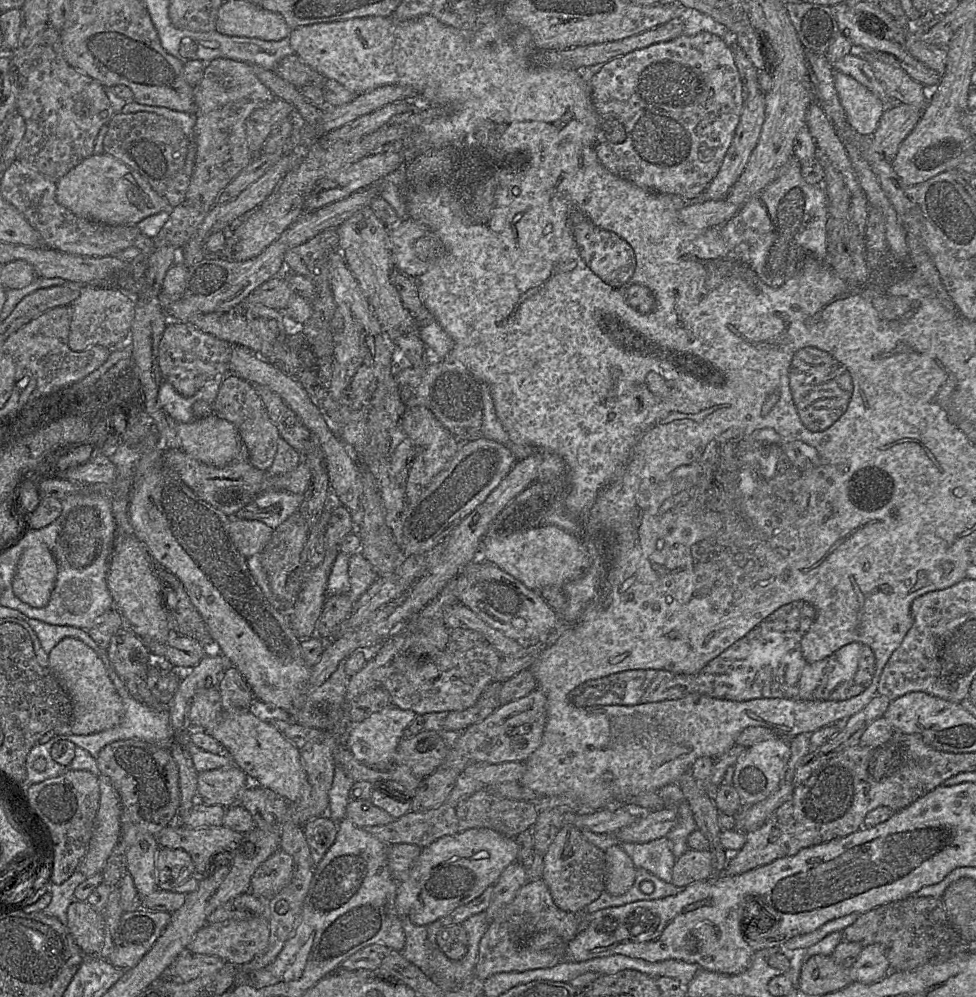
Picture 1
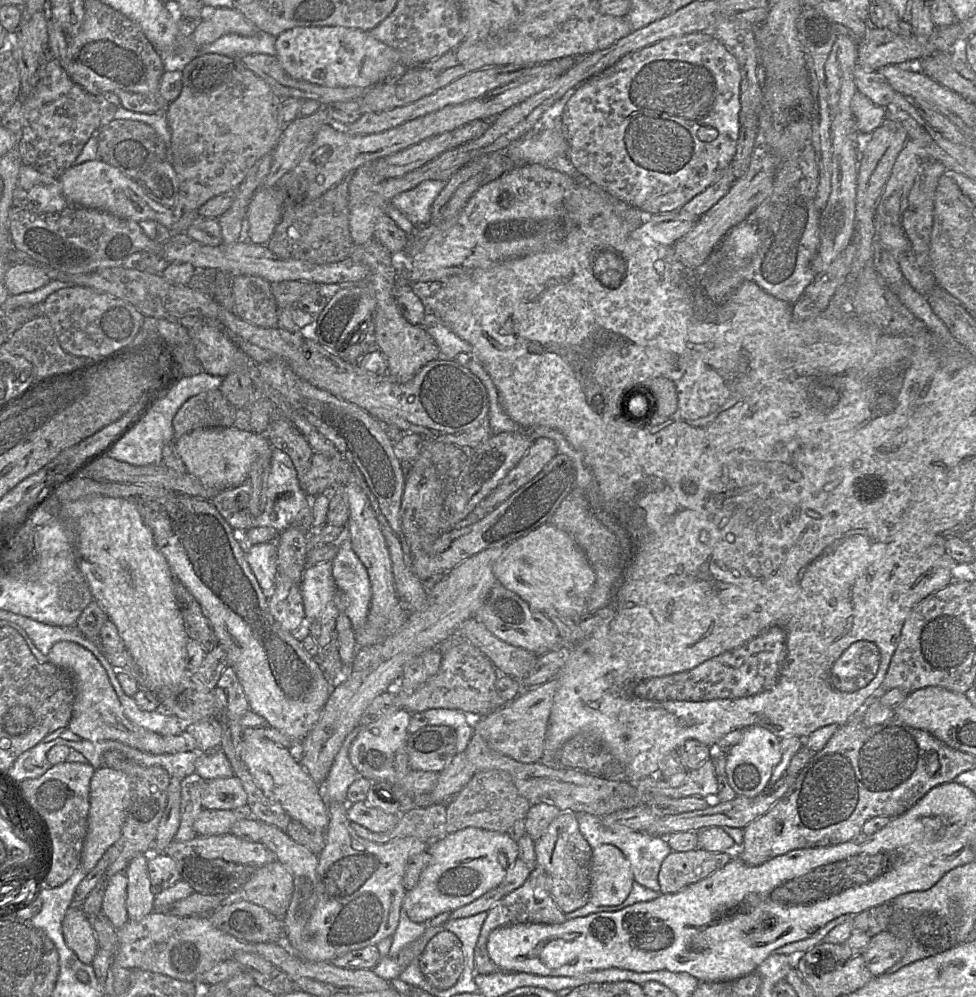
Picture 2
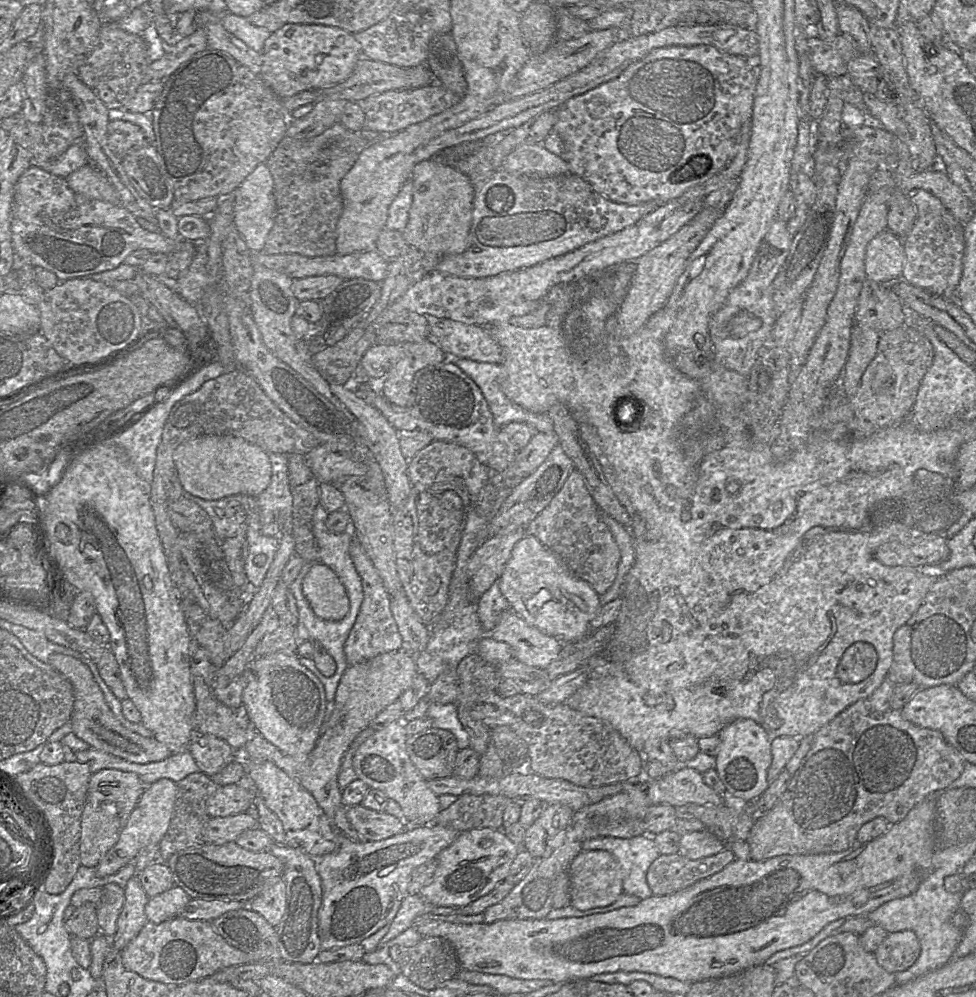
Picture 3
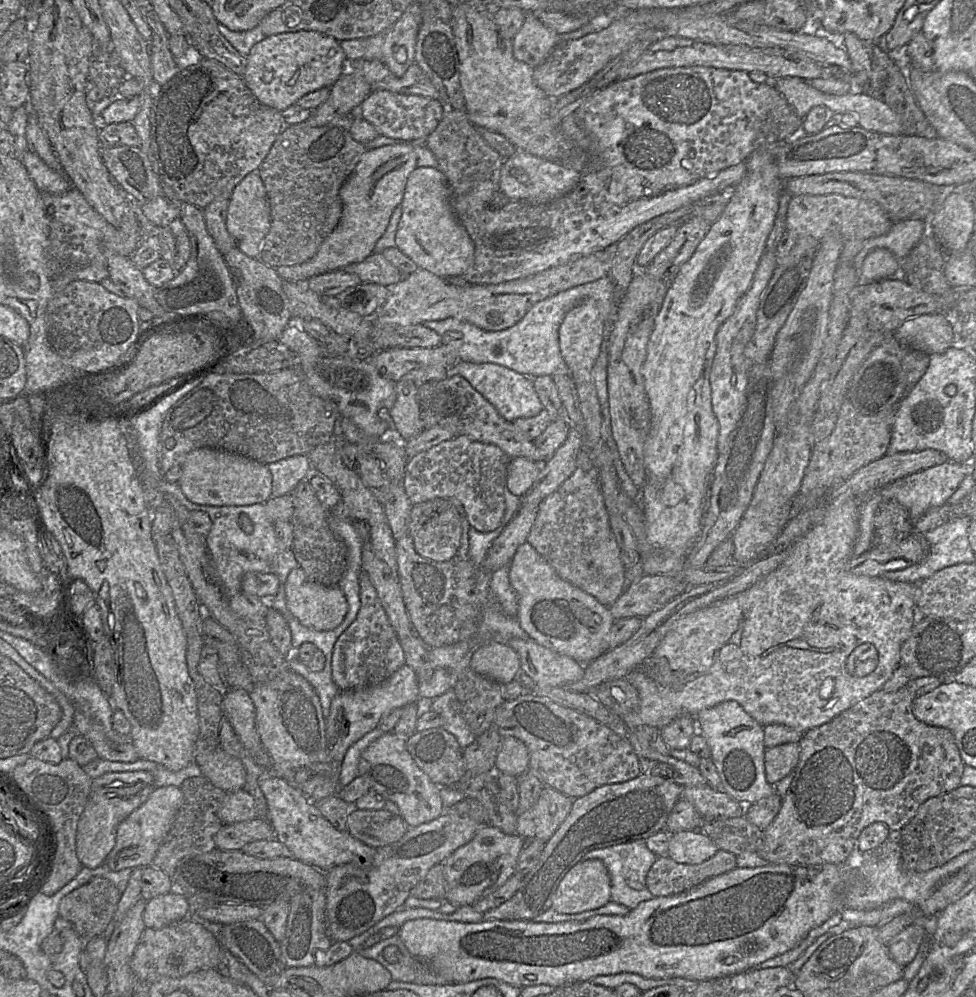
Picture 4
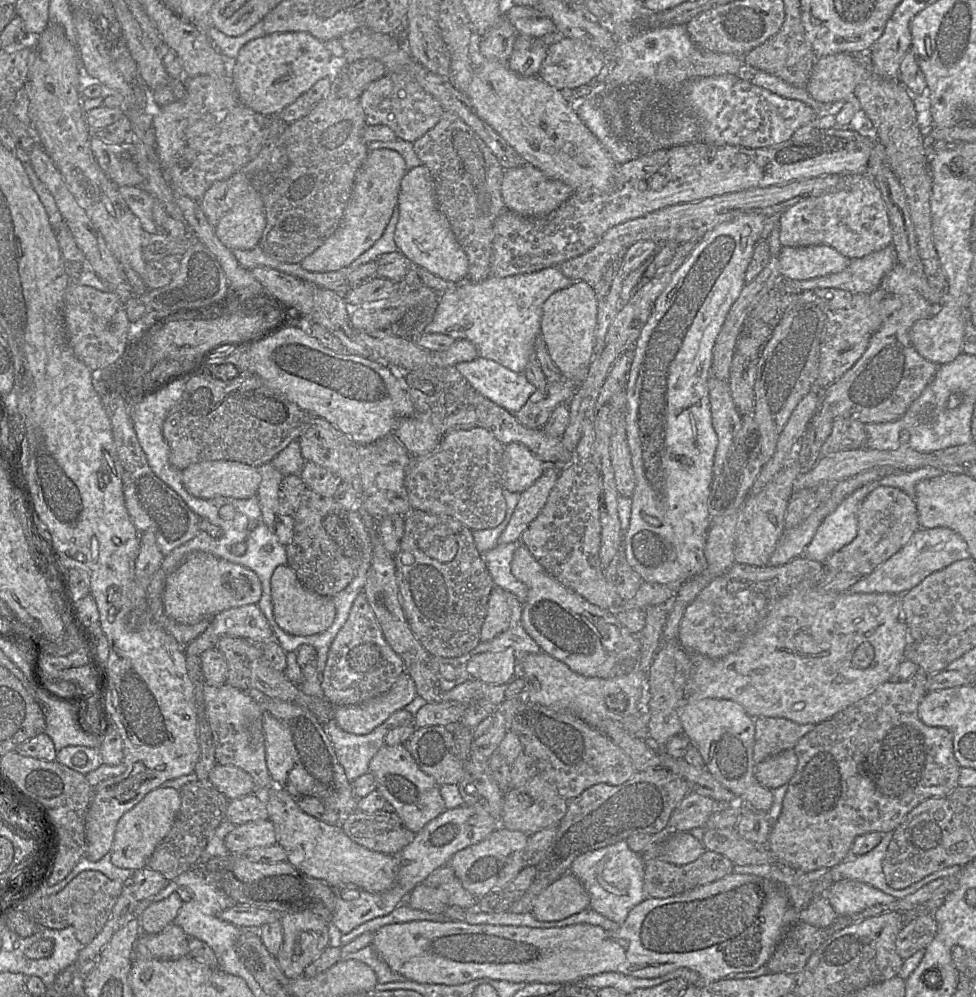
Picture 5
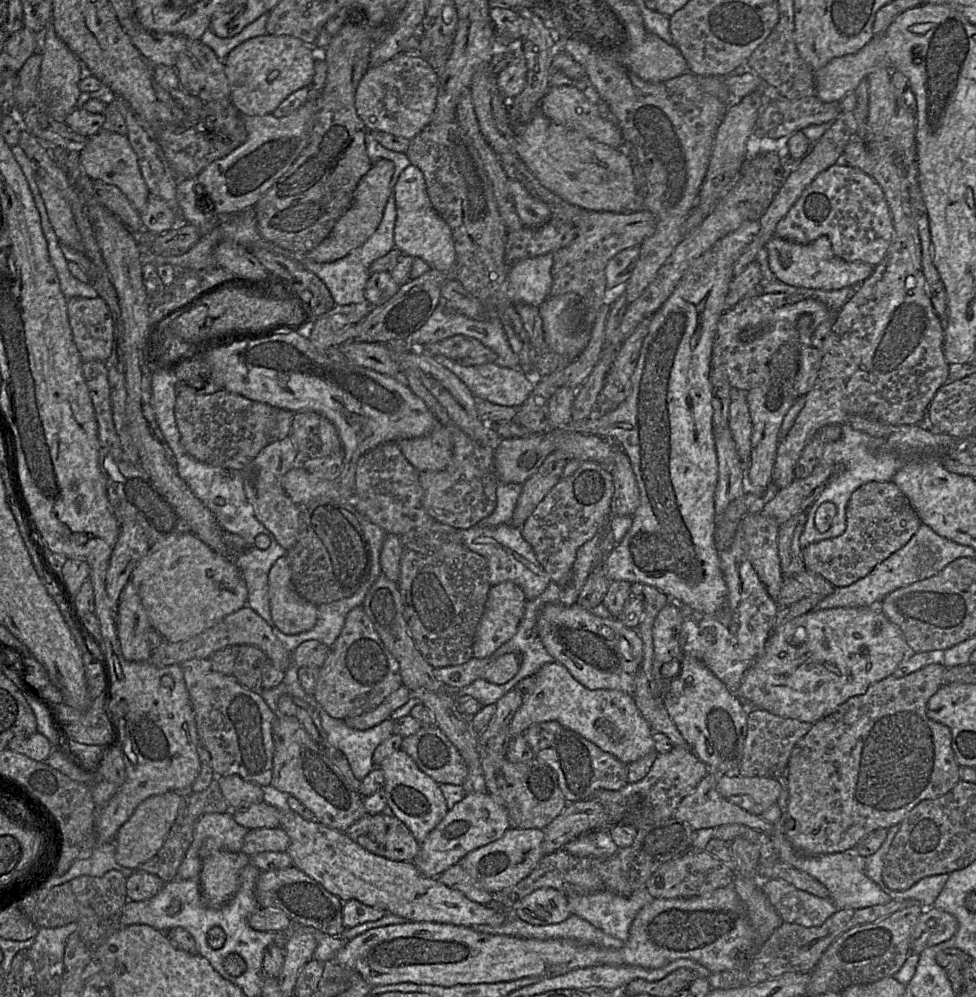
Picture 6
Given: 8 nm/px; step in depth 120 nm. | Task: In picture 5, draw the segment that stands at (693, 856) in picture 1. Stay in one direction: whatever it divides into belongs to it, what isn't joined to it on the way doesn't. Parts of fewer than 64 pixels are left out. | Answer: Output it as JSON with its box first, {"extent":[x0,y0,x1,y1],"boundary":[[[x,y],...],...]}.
{"extent":[644,851,734,898],"boundary":[[[705,851],[697,860],[685,865],[675,865],[661,858],[646,862],[644,888],[651,898],[669,898],[705,885],[733,873],[734,864],[724,855]]]}

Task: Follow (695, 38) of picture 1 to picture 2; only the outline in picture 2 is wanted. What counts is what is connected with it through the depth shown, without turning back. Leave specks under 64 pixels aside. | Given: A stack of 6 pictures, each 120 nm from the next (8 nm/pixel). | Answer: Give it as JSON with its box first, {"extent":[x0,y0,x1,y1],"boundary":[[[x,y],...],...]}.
{"extent":[562,29,741,216],"boundary":[[[711,29],[664,39],[628,53],[603,72],[580,84],[575,89],[571,99],[564,105],[562,123],[569,148],[567,162],[562,164],[571,169],[579,178],[596,185],[647,216],[676,212],[693,197],[713,184],[731,163],[740,133],[740,84],[741,72],[737,59],[725,49],[712,34]]]}

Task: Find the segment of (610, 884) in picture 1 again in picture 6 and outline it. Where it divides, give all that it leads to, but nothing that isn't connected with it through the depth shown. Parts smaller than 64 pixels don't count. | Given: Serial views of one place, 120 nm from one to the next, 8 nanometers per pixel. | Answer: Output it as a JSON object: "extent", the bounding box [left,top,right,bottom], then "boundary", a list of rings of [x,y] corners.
{"extent":[513,888,571,925],"boundary":[[[540,888],[514,906],[513,914],[532,925],[564,922],[571,916],[567,896],[554,888]]]}

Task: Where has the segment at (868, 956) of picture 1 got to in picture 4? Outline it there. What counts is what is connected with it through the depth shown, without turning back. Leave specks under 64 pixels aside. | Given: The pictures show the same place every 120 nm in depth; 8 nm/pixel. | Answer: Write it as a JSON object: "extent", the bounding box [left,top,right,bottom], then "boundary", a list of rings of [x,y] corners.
{"extent":[888,924,926,967],"boundary":[[[911,924],[888,942],[888,951],[896,963],[905,967],[914,960],[921,943],[926,939],[925,928],[919,924]]]}

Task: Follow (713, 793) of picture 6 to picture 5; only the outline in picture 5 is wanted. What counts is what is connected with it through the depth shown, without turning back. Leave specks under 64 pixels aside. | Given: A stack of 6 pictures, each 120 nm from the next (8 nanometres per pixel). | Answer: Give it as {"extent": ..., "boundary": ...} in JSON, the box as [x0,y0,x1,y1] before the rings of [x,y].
{"extent":[670,792,732,832],"boundary":[[[689,792],[671,815],[670,831],[690,832],[704,827],[712,813],[727,805],[732,804]]]}

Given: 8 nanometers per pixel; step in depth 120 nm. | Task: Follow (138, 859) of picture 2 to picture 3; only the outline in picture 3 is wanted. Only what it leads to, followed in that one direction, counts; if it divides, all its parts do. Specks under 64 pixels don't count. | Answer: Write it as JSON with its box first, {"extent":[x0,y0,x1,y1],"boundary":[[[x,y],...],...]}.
{"extent":[111,875,149,951],"boundary":[[[138,875],[131,877],[126,887],[125,901],[117,921],[117,930],[111,938],[112,946],[122,951],[147,923],[145,907],[149,896],[143,889]]]}

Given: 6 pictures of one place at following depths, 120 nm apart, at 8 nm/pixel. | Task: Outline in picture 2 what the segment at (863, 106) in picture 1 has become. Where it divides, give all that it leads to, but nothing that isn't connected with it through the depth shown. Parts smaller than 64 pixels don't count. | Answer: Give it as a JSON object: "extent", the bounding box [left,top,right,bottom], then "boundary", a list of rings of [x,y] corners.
{"extent":[850,91,884,134],"boundary":[[[858,91],[853,95],[850,107],[853,114],[852,129],[857,134],[871,134],[884,120],[883,109]]]}

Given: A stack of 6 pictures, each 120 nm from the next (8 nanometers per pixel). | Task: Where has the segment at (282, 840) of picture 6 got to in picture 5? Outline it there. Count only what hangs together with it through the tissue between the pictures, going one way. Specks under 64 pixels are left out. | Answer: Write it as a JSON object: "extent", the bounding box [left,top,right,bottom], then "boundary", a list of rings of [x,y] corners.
{"extent":[225,819,277,855],"boundary":[[[269,819],[236,826],[226,837],[225,846],[233,855],[245,855],[248,849],[277,843],[275,828]]]}

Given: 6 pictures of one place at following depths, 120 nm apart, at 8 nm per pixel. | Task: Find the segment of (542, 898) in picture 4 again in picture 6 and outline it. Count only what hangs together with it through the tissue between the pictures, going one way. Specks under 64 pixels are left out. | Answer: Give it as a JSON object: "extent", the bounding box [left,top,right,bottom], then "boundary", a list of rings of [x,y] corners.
{"extent":[590,747,709,829],"boundary":[[[673,747],[670,752],[657,756],[648,774],[640,781],[628,783],[616,791],[597,790],[590,799],[600,802],[614,812],[623,813],[624,823],[620,824],[631,825],[636,829],[641,829],[671,818],[680,802],[696,789],[709,771],[709,767],[689,747]]]}

